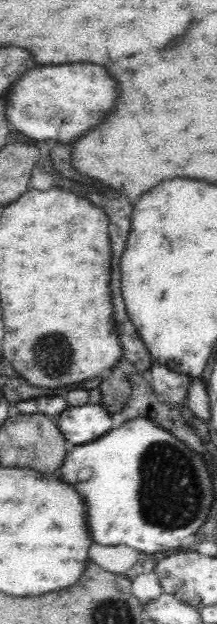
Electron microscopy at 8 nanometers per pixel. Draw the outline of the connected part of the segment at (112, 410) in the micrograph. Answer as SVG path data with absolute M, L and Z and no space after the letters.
M115 364L104 376L103 382L104 384L98 386L101 393L101 406L111 416L120 413L131 396L129 376L122 372L119 364Z

